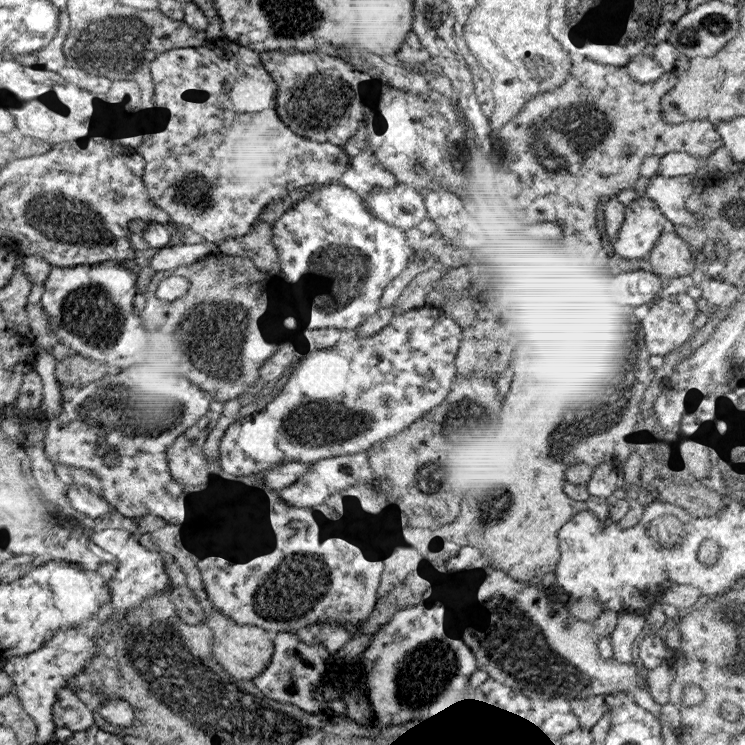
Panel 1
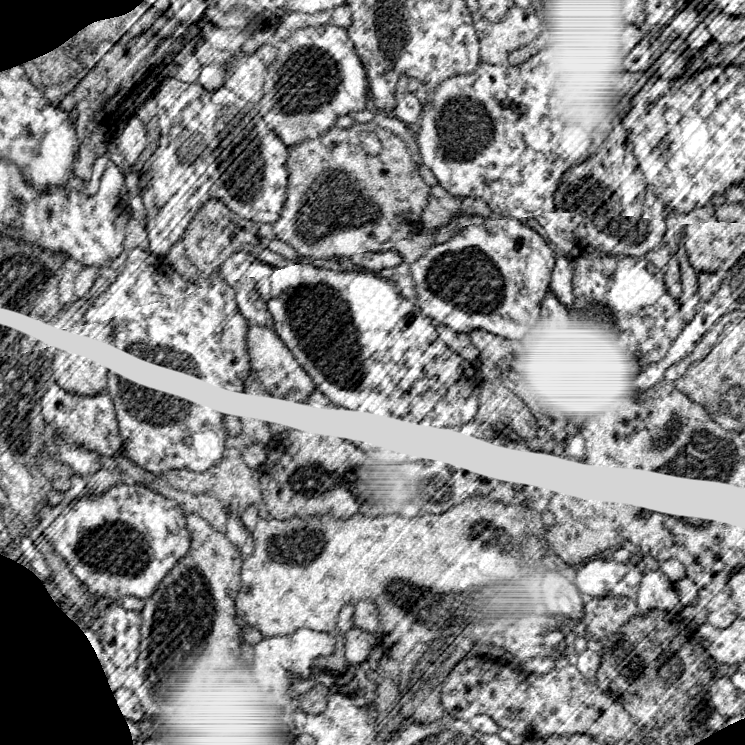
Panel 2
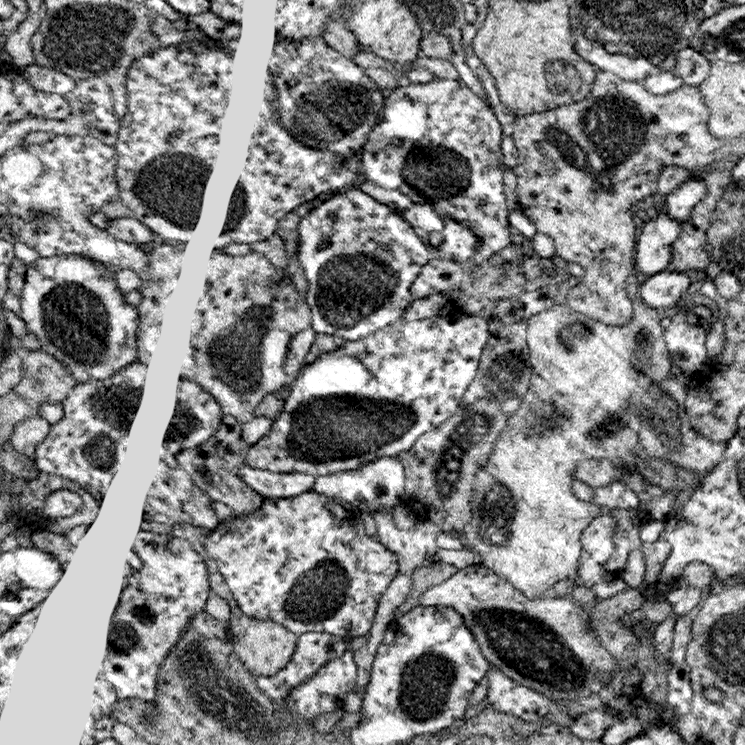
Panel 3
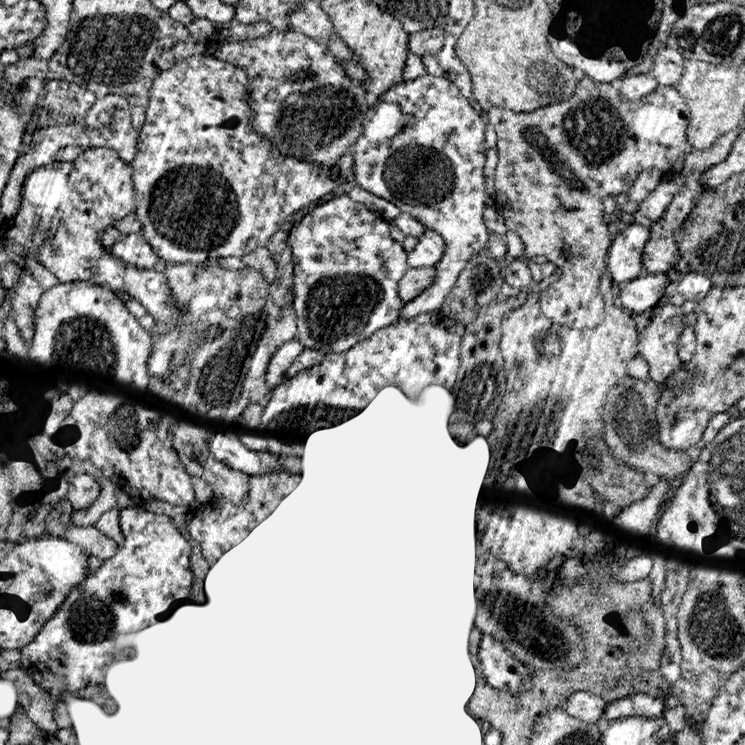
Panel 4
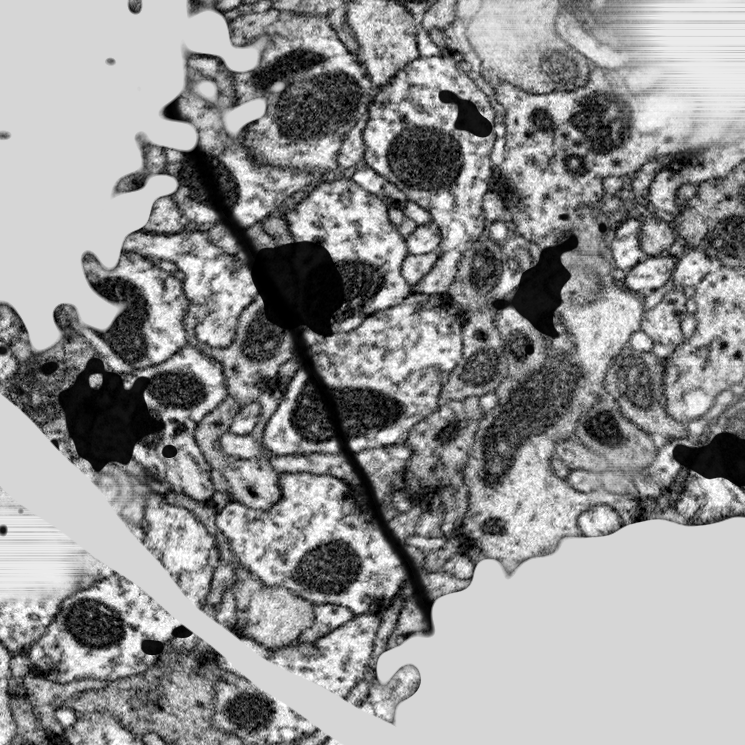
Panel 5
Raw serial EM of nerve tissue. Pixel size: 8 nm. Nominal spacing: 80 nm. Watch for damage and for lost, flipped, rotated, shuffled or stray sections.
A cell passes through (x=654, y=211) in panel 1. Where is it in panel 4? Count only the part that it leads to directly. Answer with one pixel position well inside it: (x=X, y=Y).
(x=626, y=265)

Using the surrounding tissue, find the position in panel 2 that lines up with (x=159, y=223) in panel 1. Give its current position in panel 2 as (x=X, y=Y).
(x=422, y=108)

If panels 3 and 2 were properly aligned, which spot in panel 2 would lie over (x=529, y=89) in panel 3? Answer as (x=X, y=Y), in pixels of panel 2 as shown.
(x=709, y=382)

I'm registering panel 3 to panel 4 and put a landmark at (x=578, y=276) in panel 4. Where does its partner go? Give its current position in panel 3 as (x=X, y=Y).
(x=604, y=272)

